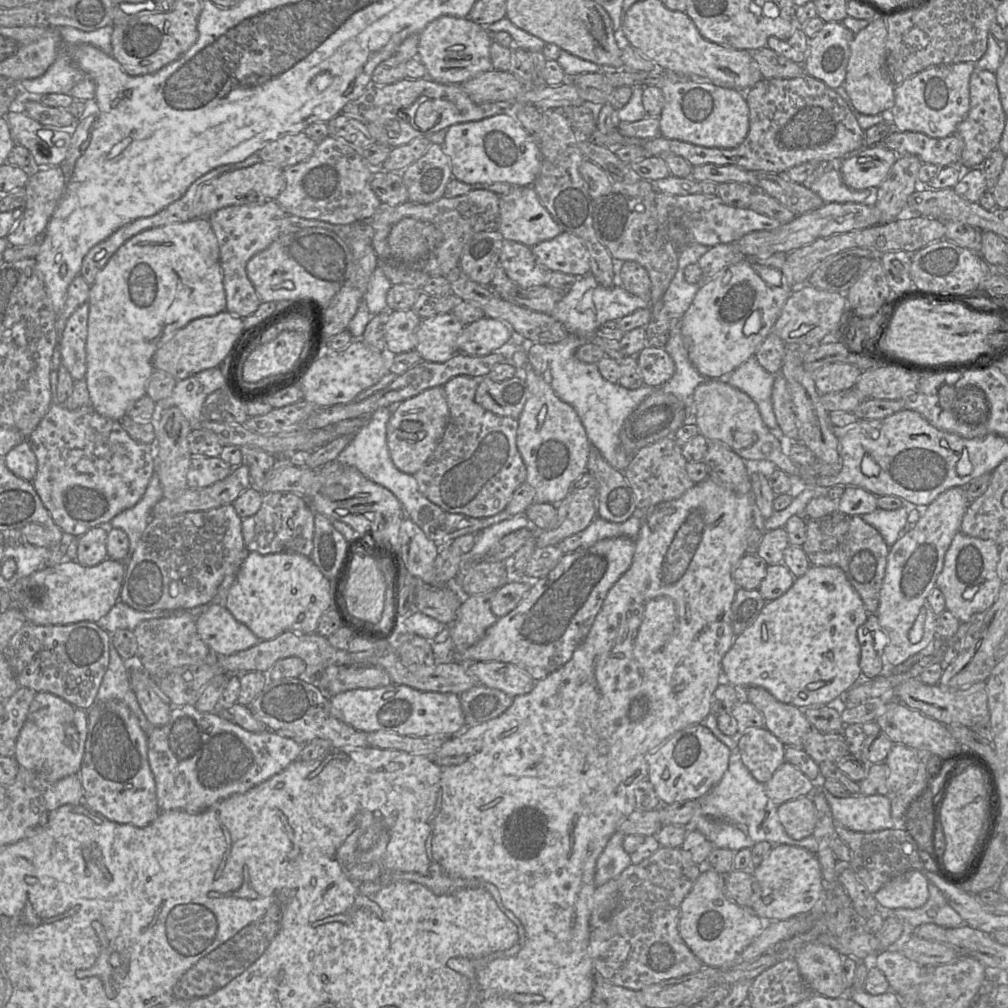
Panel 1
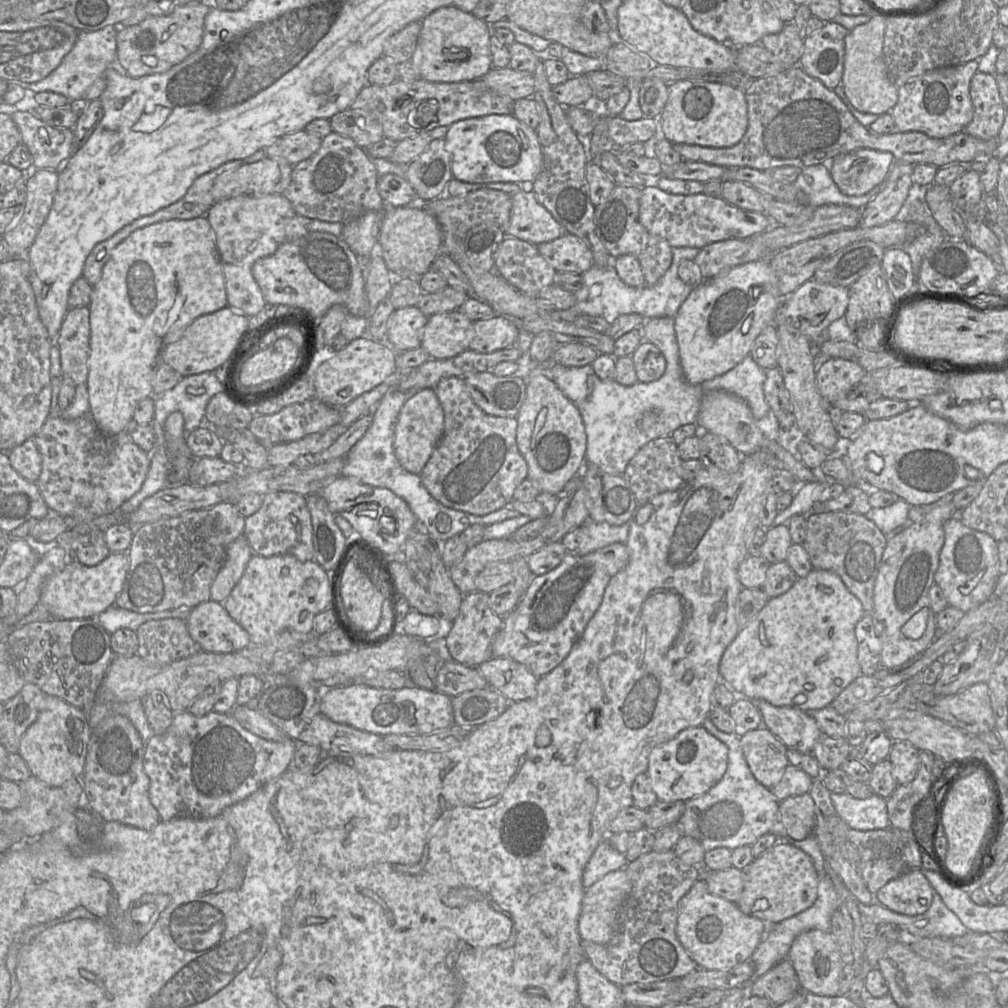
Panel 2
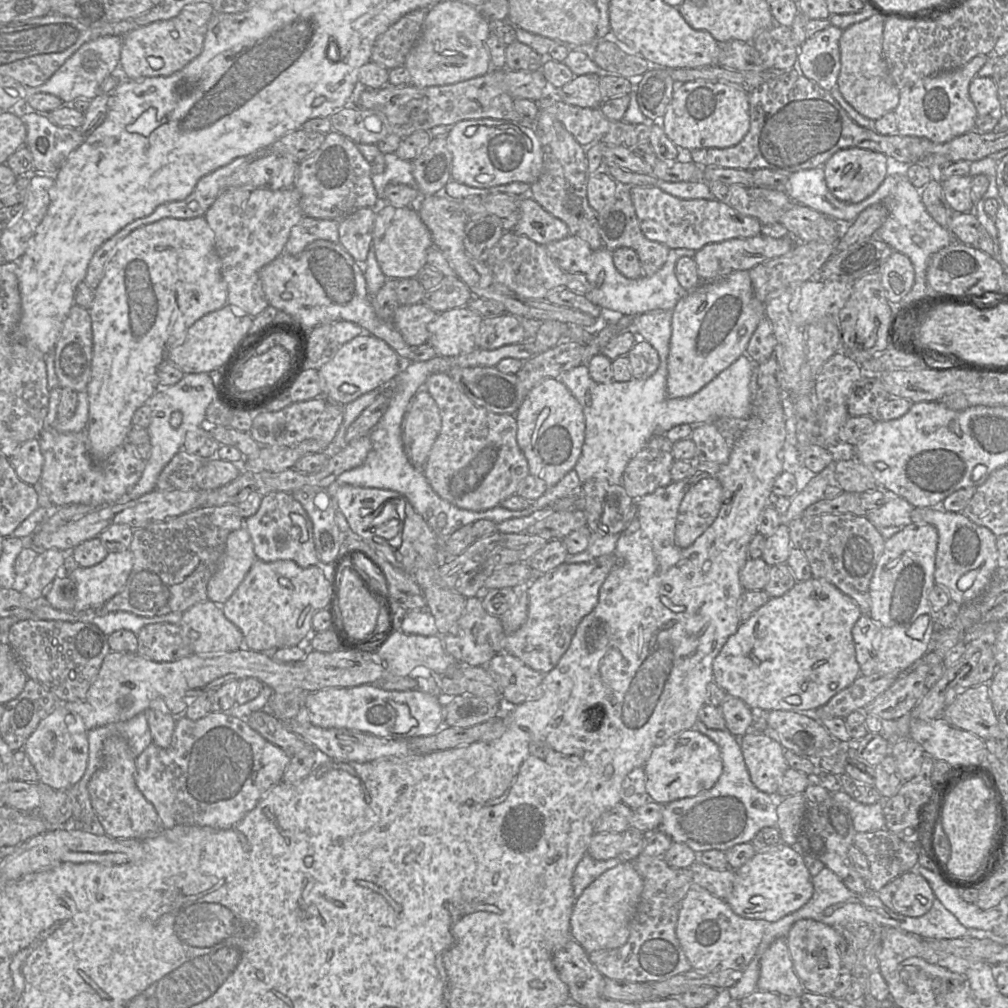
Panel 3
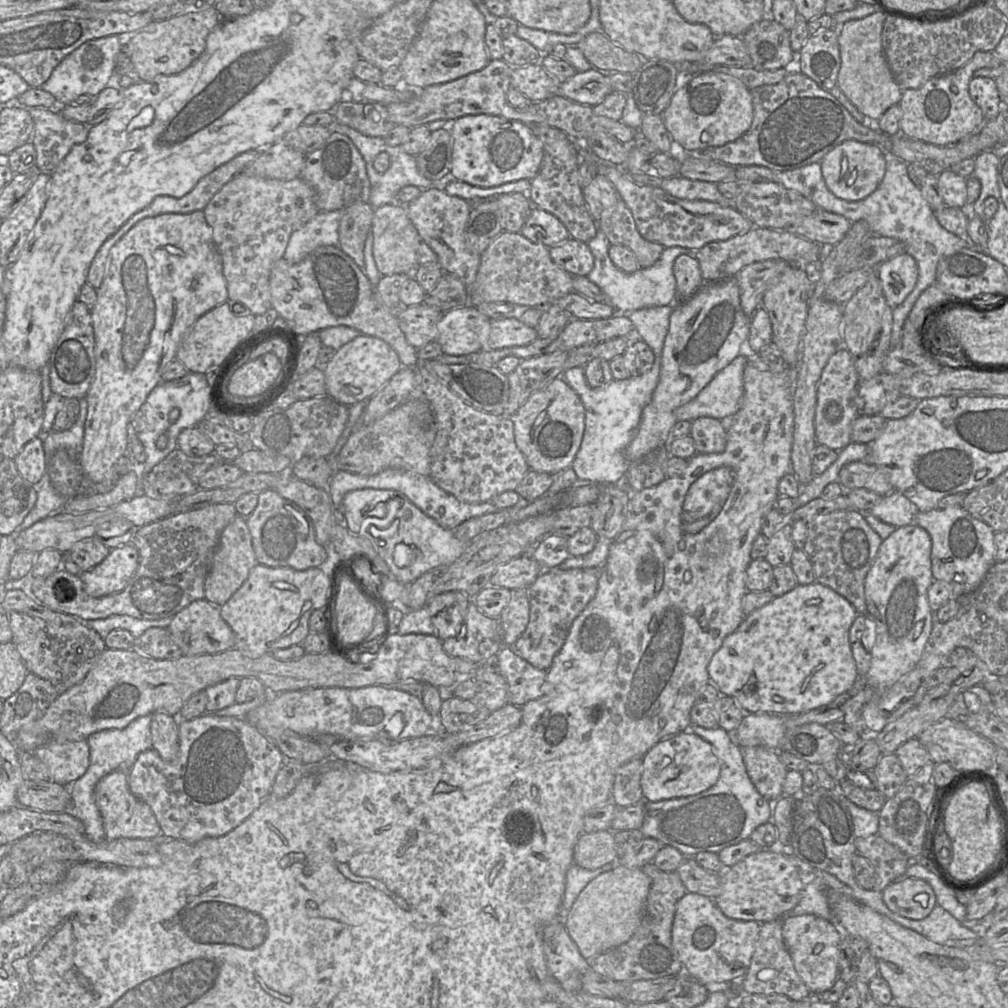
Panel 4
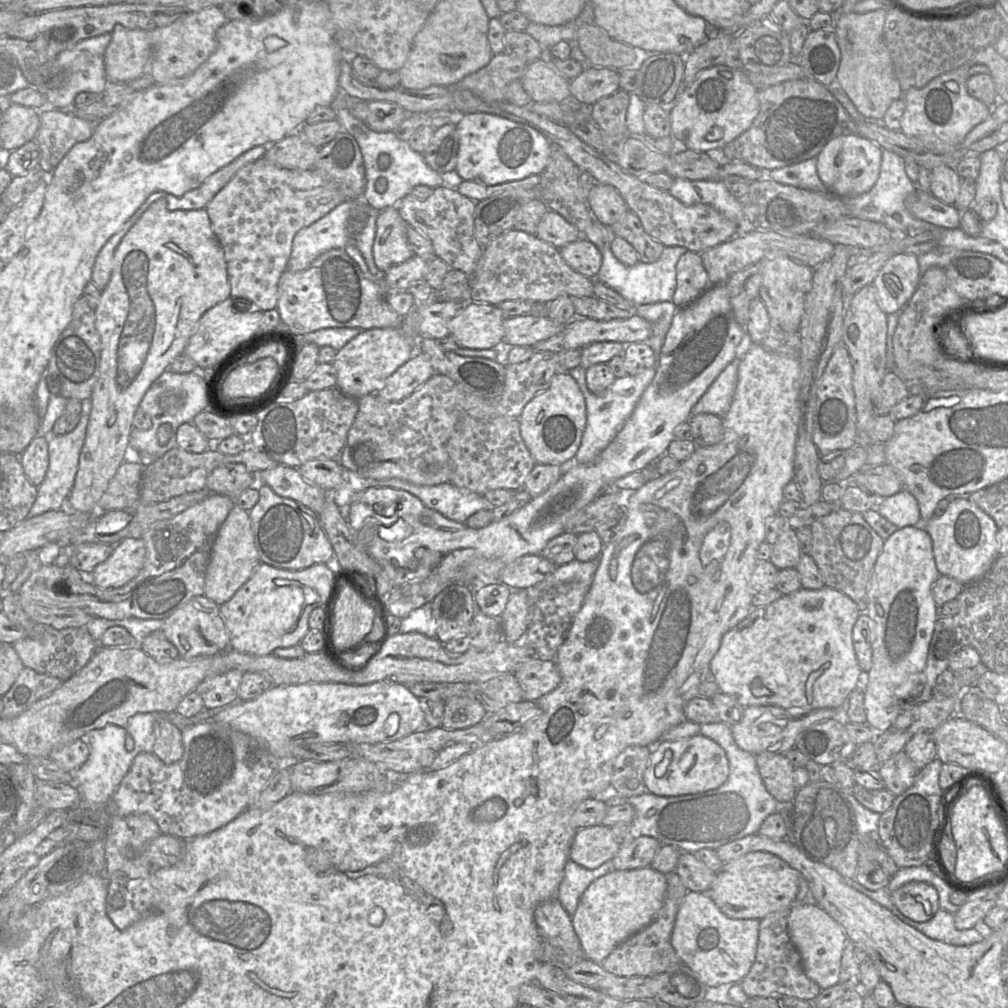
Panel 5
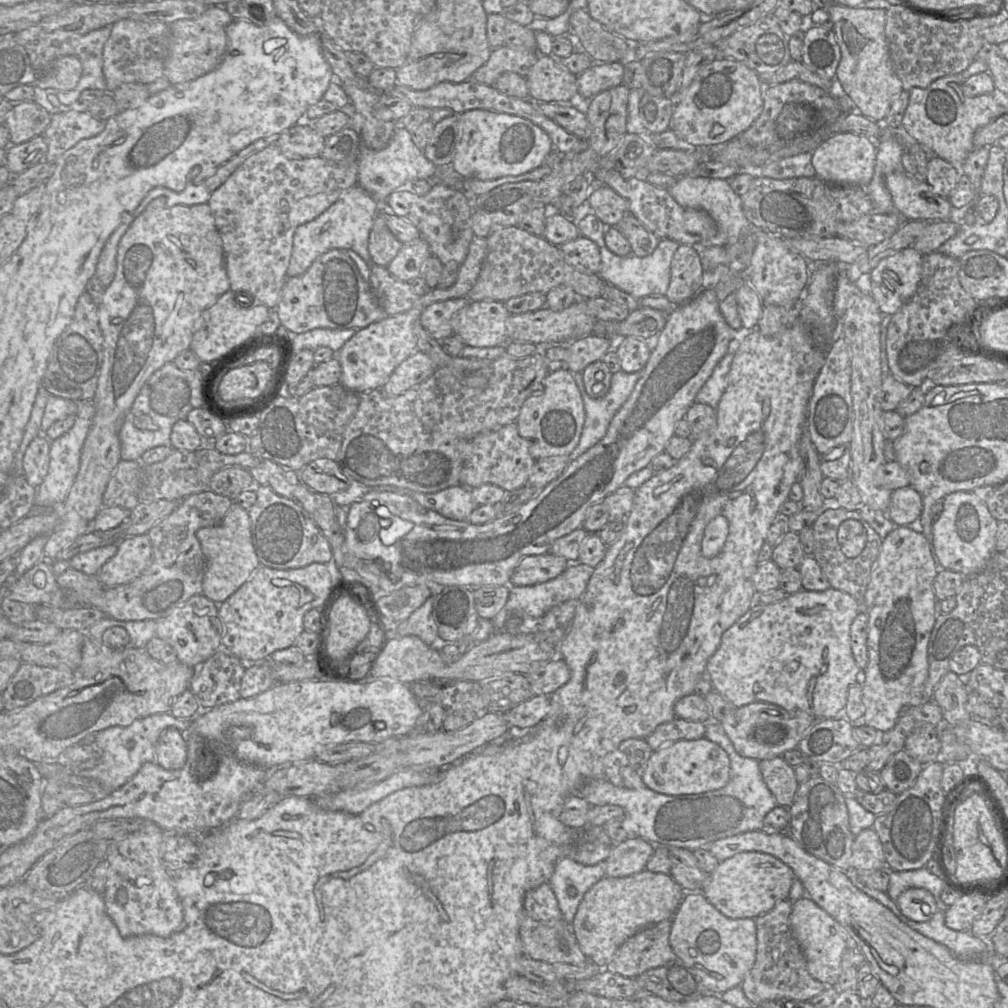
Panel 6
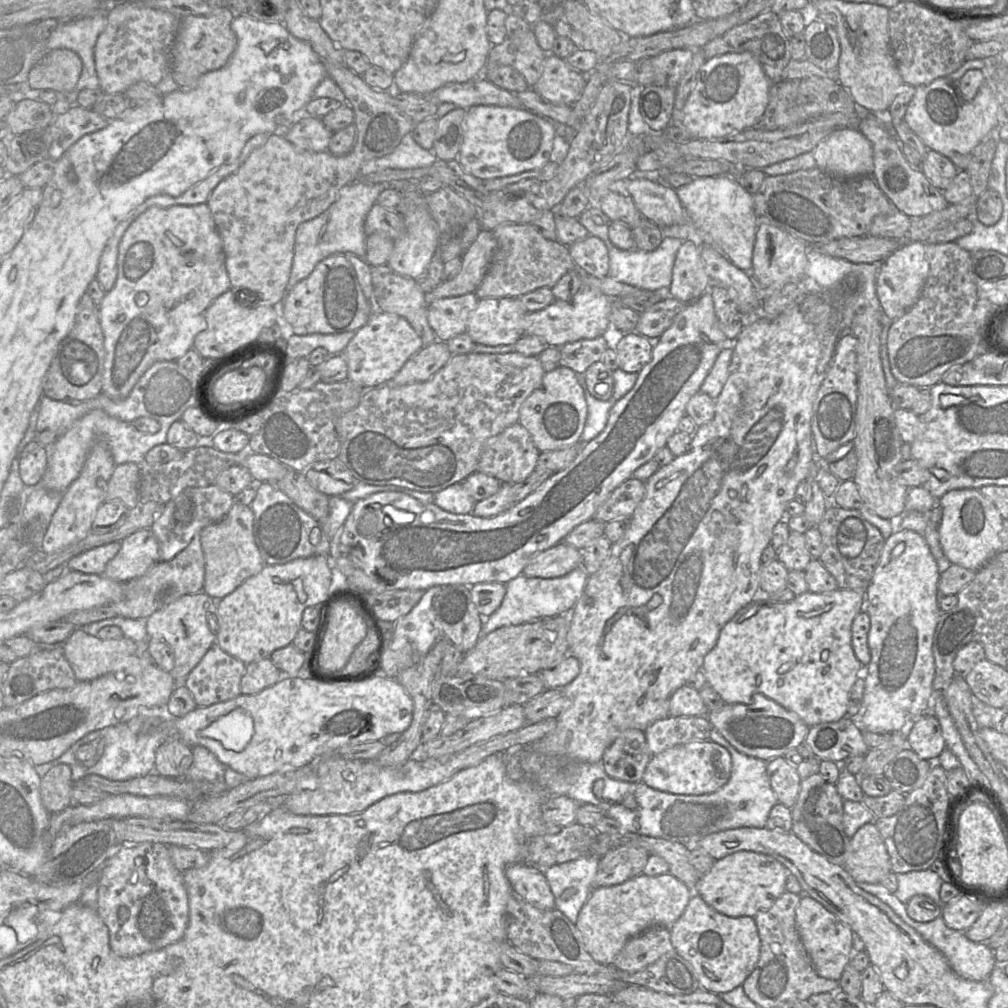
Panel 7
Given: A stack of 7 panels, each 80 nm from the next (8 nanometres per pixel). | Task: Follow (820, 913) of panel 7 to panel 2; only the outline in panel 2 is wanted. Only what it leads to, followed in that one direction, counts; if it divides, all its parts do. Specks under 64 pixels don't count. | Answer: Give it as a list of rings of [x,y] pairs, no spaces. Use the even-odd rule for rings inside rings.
[[[812,929],[800,933],[793,941],[788,959],[795,968],[803,991],[821,996],[838,996],[843,958],[830,932]]]

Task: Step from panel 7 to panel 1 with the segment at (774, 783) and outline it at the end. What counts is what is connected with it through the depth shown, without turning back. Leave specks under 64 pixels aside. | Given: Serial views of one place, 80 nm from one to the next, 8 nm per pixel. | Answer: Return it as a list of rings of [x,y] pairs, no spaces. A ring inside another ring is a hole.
[[[765,727],[748,728],[737,736],[737,744],[744,765],[763,784],[786,762],[786,746]]]

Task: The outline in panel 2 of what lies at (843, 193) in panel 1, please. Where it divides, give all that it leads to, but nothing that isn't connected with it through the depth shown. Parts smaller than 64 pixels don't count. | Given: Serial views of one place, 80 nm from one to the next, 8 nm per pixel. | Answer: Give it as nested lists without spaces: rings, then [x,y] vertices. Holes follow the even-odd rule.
[[[817,164],[803,168],[793,184],[803,192],[806,203],[813,208],[835,204],[862,209],[884,188],[883,181],[864,195],[845,195],[833,181],[829,172],[829,164]]]

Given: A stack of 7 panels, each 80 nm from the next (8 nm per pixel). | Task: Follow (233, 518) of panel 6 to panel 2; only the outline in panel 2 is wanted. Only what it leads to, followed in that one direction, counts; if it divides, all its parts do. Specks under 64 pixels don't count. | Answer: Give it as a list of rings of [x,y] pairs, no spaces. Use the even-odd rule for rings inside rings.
[[[244,534],[228,546],[225,562],[211,585],[210,600],[224,602],[242,577],[253,554]]]

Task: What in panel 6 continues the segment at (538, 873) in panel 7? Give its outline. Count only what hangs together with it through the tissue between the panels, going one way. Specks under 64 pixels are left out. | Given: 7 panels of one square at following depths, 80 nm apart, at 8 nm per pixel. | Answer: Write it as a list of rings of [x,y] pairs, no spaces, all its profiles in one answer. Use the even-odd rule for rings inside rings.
[[[549,883],[528,891],[524,897],[524,913],[540,922],[563,919],[557,898]]]

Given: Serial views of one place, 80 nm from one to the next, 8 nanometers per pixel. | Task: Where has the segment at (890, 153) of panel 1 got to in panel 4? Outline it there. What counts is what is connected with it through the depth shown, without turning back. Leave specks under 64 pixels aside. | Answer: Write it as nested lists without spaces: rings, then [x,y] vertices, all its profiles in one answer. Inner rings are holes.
[[[846,140],[829,151],[821,162],[824,181],[837,197],[858,201],[873,193],[880,185],[886,171],[885,150],[871,143]]]

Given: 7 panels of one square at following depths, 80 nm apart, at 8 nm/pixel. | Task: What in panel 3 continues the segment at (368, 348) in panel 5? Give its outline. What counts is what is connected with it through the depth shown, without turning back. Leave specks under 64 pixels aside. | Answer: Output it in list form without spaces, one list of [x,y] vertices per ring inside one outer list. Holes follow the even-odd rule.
[[[363,333],[341,345],[336,355],[327,363],[309,367],[317,367],[322,396],[334,403],[346,405],[368,392],[387,386],[401,371],[404,363],[407,362],[403,362],[385,341]]]

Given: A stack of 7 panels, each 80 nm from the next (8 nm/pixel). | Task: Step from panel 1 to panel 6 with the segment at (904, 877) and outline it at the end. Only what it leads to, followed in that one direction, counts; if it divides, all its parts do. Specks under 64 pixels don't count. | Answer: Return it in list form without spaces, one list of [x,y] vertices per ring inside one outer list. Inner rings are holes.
[[[909,888],[895,902],[905,917],[918,923],[929,921],[938,911],[933,895],[923,888]]]

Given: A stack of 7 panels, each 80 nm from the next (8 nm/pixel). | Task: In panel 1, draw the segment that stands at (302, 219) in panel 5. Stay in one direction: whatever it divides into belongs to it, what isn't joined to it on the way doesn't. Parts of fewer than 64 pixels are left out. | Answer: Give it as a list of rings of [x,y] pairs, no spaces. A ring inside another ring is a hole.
[[[268,200],[258,205],[228,206],[208,217],[219,246],[222,281],[226,295],[226,310],[232,315],[245,318],[253,314],[262,302],[247,276],[246,265],[254,255],[266,249],[281,235],[281,224],[286,215],[287,213],[276,200]]]

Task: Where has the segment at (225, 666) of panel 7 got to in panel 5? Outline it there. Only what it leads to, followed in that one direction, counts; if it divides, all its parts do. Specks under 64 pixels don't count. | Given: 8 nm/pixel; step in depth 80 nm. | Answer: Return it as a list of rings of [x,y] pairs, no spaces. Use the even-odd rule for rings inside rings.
[[[233,669],[202,681],[196,687],[196,692],[202,697],[204,707],[212,709],[229,706],[239,701],[238,689],[243,673],[240,670]]]

